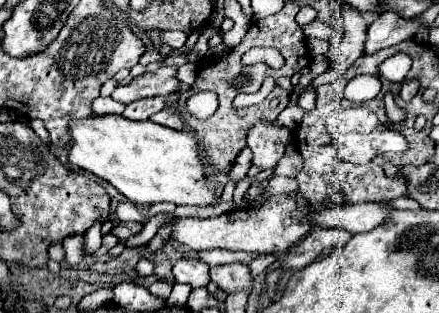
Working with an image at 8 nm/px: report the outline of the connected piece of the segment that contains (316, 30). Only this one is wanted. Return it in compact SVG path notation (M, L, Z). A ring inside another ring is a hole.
M312 21L310 25L304 25L304 35L306 37L316 37L316 39L330 39L334 35L334 29L330 25L324 25L320 21Z

